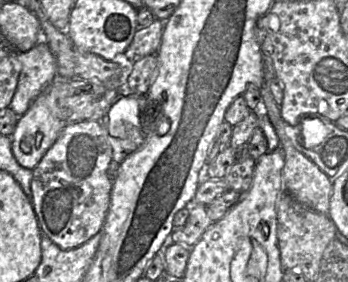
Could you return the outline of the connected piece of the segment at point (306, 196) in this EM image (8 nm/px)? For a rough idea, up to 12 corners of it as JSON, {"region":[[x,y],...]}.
{"region":[[269,88],[262,101],[284,153],[283,190],[304,206],[327,214],[332,179],[285,132]]}

